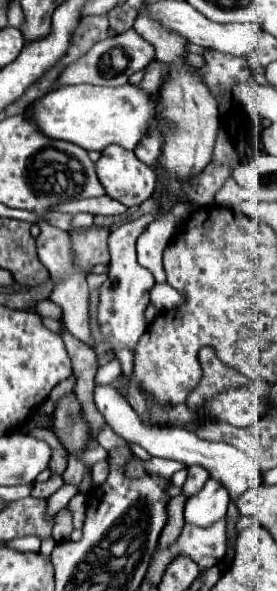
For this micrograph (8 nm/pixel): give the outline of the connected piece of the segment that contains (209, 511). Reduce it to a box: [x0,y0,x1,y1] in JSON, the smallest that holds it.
[185,479,229,527]

